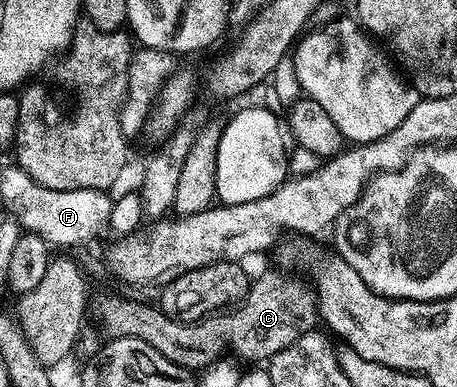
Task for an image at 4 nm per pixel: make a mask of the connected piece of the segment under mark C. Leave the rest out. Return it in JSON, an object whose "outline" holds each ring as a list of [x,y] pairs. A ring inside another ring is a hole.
{"outline":[[[267,271],[259,280],[252,282],[247,289],[247,296],[234,309],[224,310],[222,313],[208,315],[197,323],[182,323],[171,319],[158,306],[147,303],[138,303],[135,299],[122,299],[119,295],[103,295],[99,300],[94,300],[95,319],[108,332],[108,336],[120,339],[121,337],[133,337],[153,345],[161,357],[169,357],[177,365],[188,369],[206,369],[218,364],[219,359],[226,351],[232,351],[239,359],[263,359],[270,361],[281,349],[293,345],[293,341],[300,339],[307,332],[316,330],[317,304],[312,288],[306,282],[298,283],[279,271]]]}

